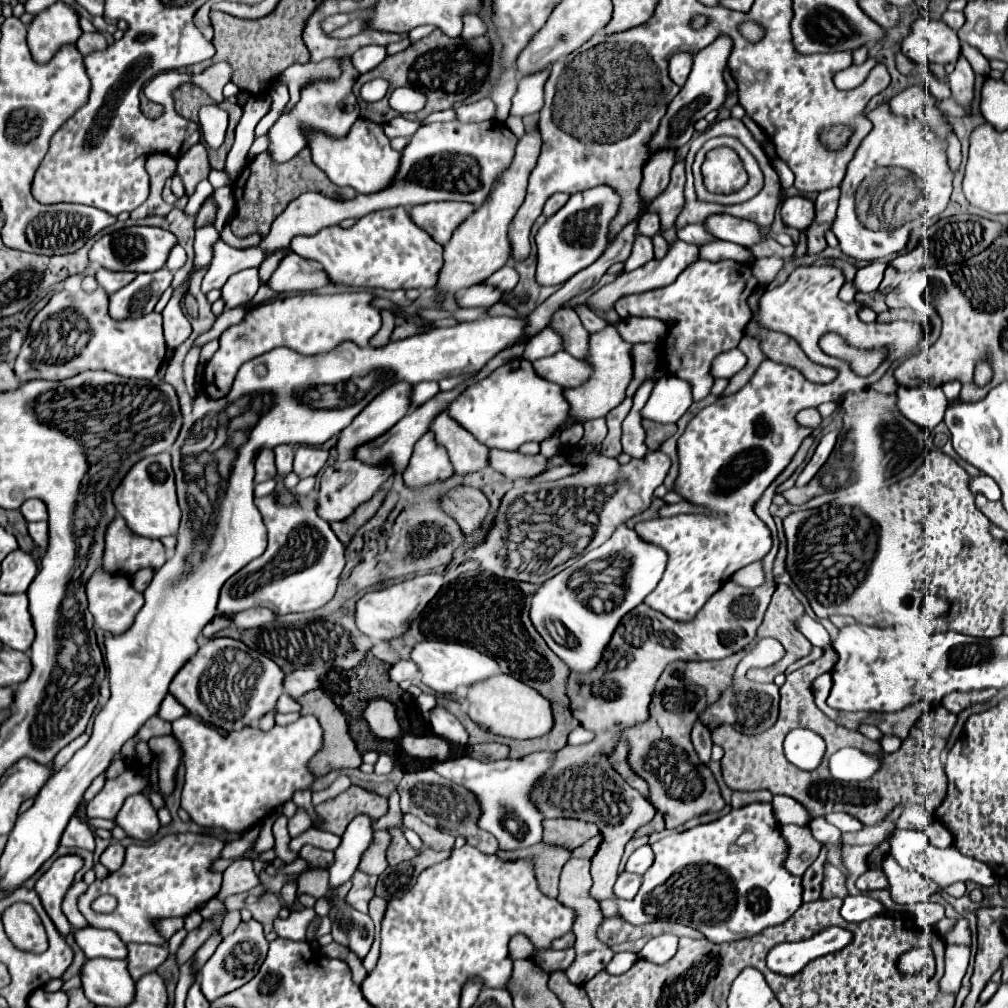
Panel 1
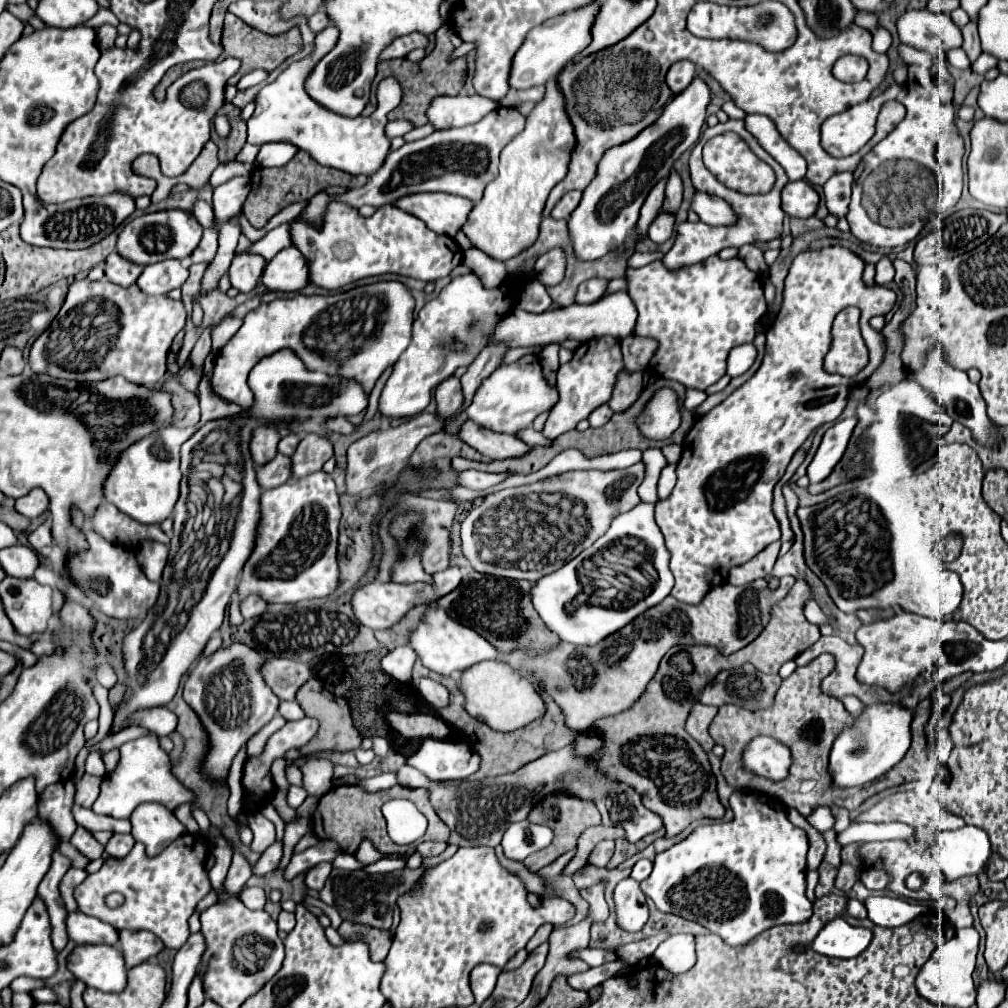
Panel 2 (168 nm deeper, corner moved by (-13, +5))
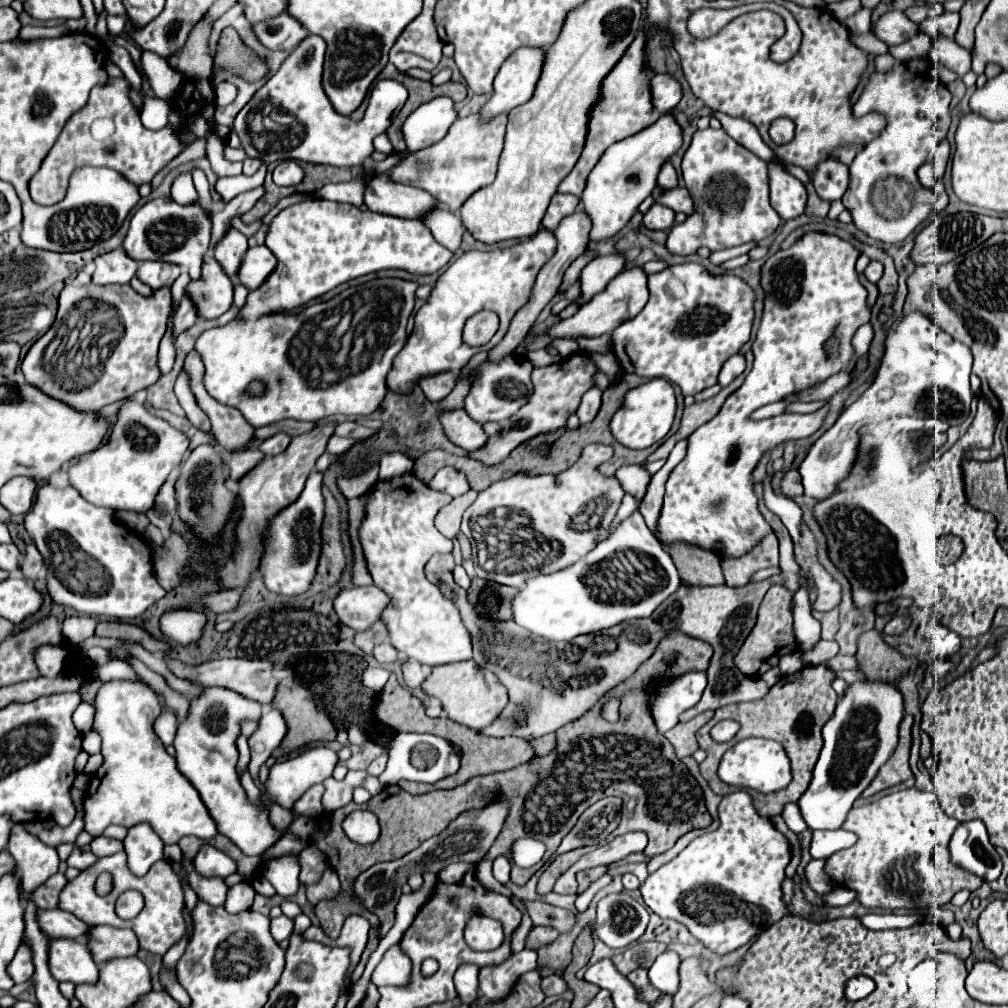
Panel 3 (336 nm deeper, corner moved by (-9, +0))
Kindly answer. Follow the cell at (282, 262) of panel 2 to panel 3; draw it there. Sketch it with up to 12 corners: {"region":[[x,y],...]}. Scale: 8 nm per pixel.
{"region":[[267,246],[249,248],[239,282],[257,290],[277,258]]}

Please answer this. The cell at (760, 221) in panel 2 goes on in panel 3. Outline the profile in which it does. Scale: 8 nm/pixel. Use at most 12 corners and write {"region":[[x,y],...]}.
{"region":[[697,130],[681,172],[695,216],[671,254],[759,242],[779,228],[767,162]]}

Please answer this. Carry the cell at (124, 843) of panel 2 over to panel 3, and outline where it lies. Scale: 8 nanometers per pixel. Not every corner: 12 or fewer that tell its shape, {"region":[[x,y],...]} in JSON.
{"region":[[97,836],[91,842],[95,856],[111,856],[123,850],[121,840]]}

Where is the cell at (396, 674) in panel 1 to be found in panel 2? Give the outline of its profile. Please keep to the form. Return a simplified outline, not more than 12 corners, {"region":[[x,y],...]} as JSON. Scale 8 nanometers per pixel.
{"region":[[409,645],[395,647],[381,659],[393,679],[411,679],[417,653]]}

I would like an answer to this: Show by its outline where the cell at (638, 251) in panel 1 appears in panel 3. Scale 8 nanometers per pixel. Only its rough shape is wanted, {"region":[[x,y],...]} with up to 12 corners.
{"region":[[659,202],[643,216],[649,230],[675,224],[675,212]]}

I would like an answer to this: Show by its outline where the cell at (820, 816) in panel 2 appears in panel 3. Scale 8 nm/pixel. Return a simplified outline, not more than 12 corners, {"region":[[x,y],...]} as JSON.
{"region":[[797,804],[783,810],[787,826],[795,834],[809,828]]}

